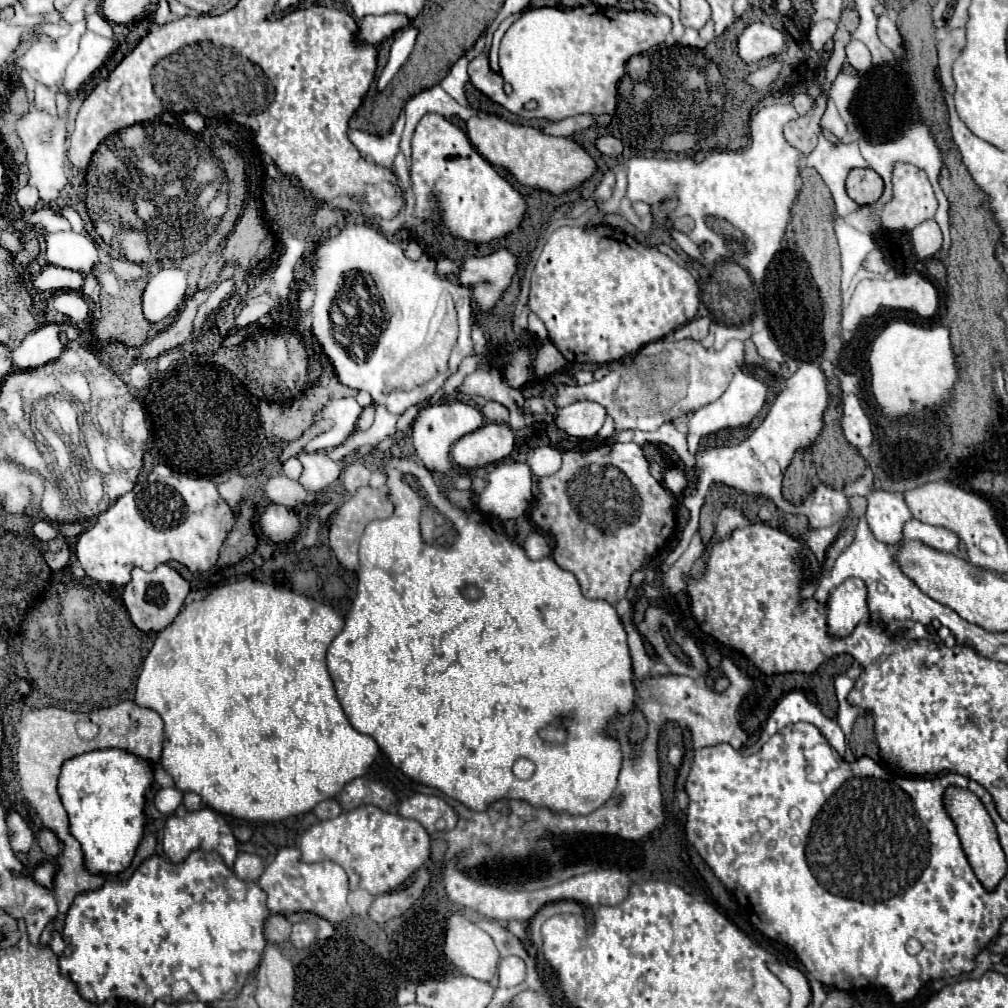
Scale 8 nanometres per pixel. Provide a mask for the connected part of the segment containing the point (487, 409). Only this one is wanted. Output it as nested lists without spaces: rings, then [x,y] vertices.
[[[486,402],[482,406],[482,414],[492,422],[508,422],[508,410],[498,402]]]

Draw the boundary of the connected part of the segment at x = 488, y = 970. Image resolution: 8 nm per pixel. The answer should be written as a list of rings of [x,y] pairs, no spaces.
[[[462,914],[448,916],[444,954],[456,970],[484,982],[494,978],[500,960],[492,936]]]

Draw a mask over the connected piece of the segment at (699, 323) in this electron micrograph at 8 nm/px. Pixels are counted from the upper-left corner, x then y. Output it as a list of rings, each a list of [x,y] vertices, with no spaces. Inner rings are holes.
[[[700,316],[700,318],[694,318],[692,322],[688,322],[686,326],[678,328],[674,332],[674,338],[676,340],[682,340],[682,338],[694,338],[694,340],[702,340],[708,336],[708,330],[710,330],[710,324],[712,324],[712,318],[710,316]]]

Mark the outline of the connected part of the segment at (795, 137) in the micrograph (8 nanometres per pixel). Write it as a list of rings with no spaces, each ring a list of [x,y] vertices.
[[[818,98],[814,108],[806,116],[800,116],[796,122],[790,122],[784,128],[786,140],[794,148],[798,148],[804,158],[816,146],[816,140],[818,140],[818,134],[820,134],[820,118],[824,114],[824,108],[826,108],[826,98]]]

